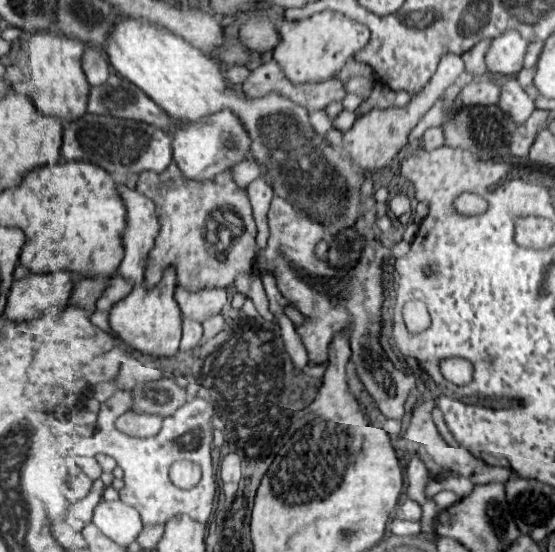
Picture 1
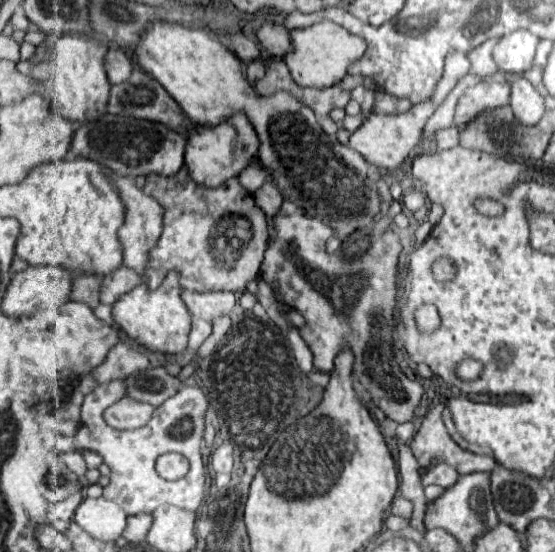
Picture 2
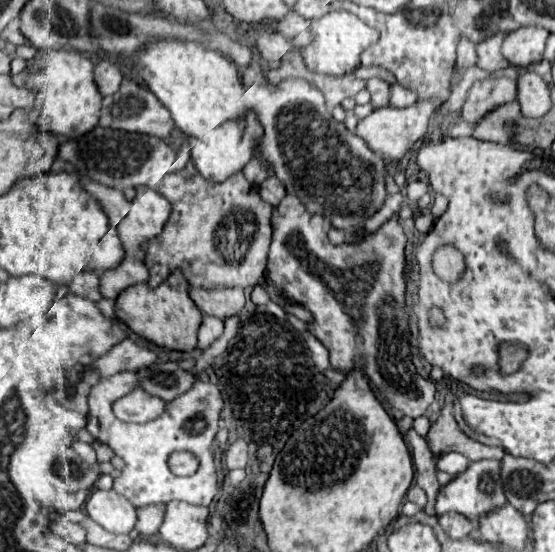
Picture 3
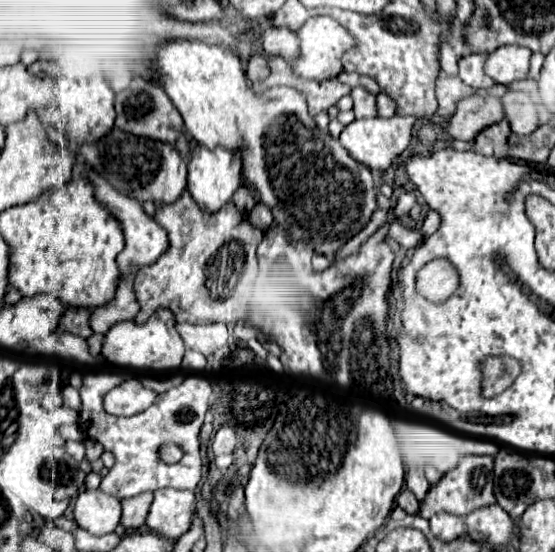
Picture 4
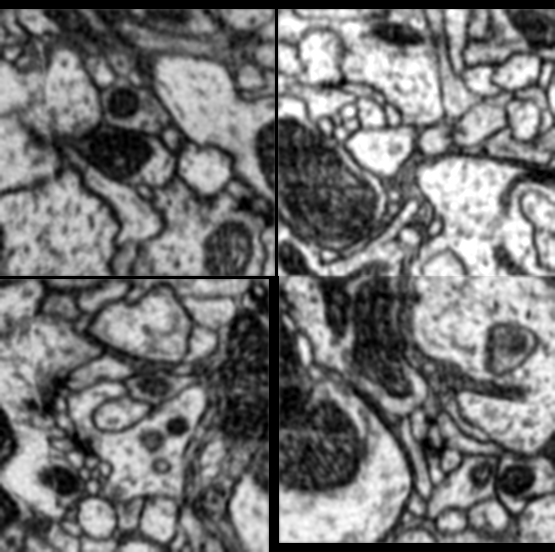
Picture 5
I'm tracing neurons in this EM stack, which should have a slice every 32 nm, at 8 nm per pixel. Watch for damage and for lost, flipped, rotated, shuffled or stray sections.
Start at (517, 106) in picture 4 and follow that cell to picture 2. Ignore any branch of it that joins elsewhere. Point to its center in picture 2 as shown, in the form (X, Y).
(528, 106)

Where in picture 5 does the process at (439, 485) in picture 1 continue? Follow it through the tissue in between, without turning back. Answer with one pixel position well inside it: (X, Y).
(451, 459)

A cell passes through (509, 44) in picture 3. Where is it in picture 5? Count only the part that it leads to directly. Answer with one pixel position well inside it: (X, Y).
(521, 72)

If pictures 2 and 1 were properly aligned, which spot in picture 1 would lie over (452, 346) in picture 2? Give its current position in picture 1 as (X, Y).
(441, 344)

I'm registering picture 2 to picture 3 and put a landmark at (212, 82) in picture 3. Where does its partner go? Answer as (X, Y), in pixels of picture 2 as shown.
(218, 74)

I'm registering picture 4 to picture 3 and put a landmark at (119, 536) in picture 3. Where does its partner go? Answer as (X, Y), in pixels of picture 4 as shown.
(103, 537)

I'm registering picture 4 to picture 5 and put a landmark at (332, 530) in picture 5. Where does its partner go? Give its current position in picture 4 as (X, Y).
(320, 521)

